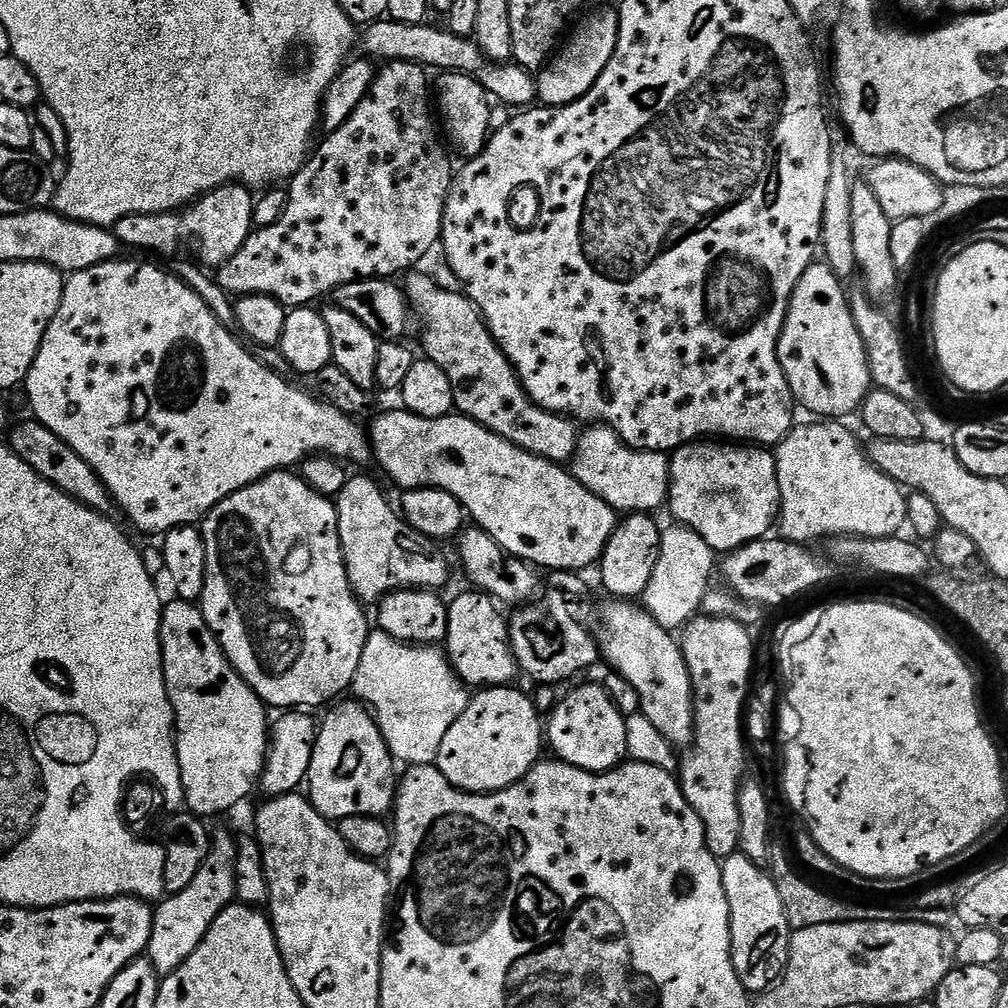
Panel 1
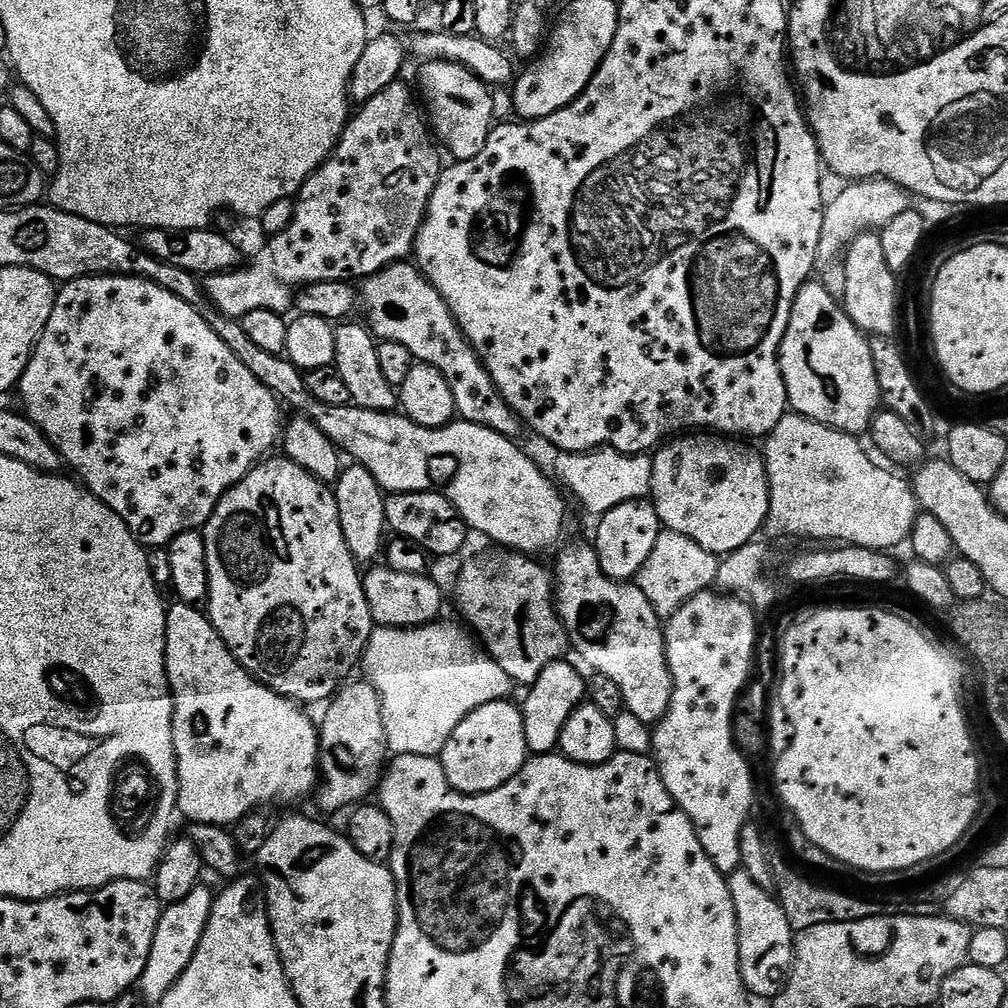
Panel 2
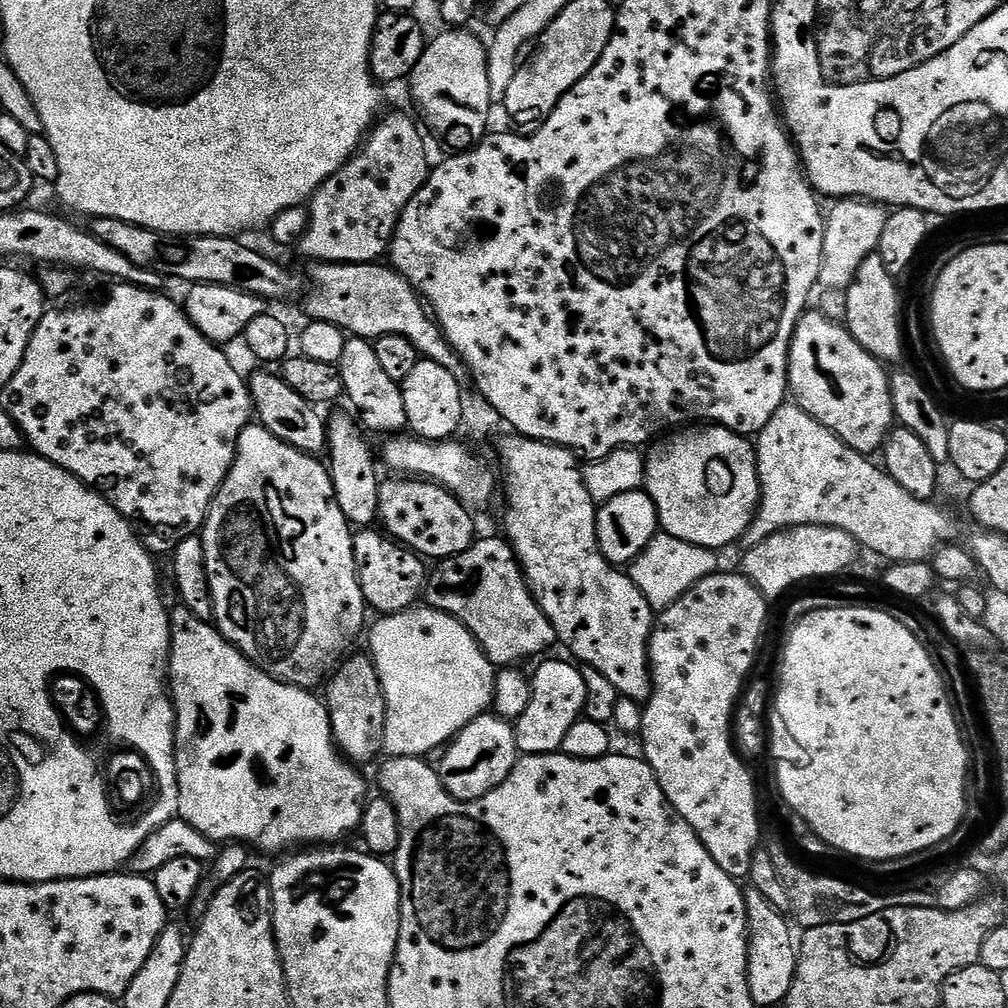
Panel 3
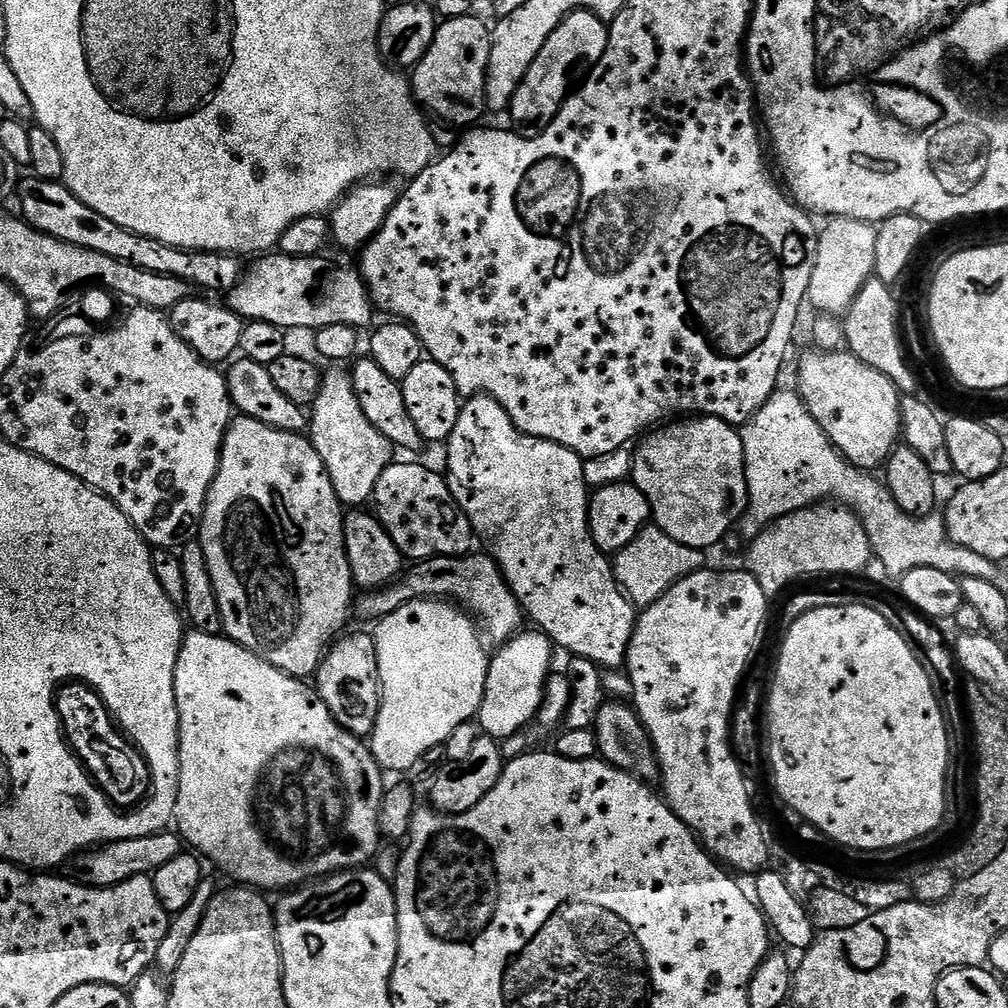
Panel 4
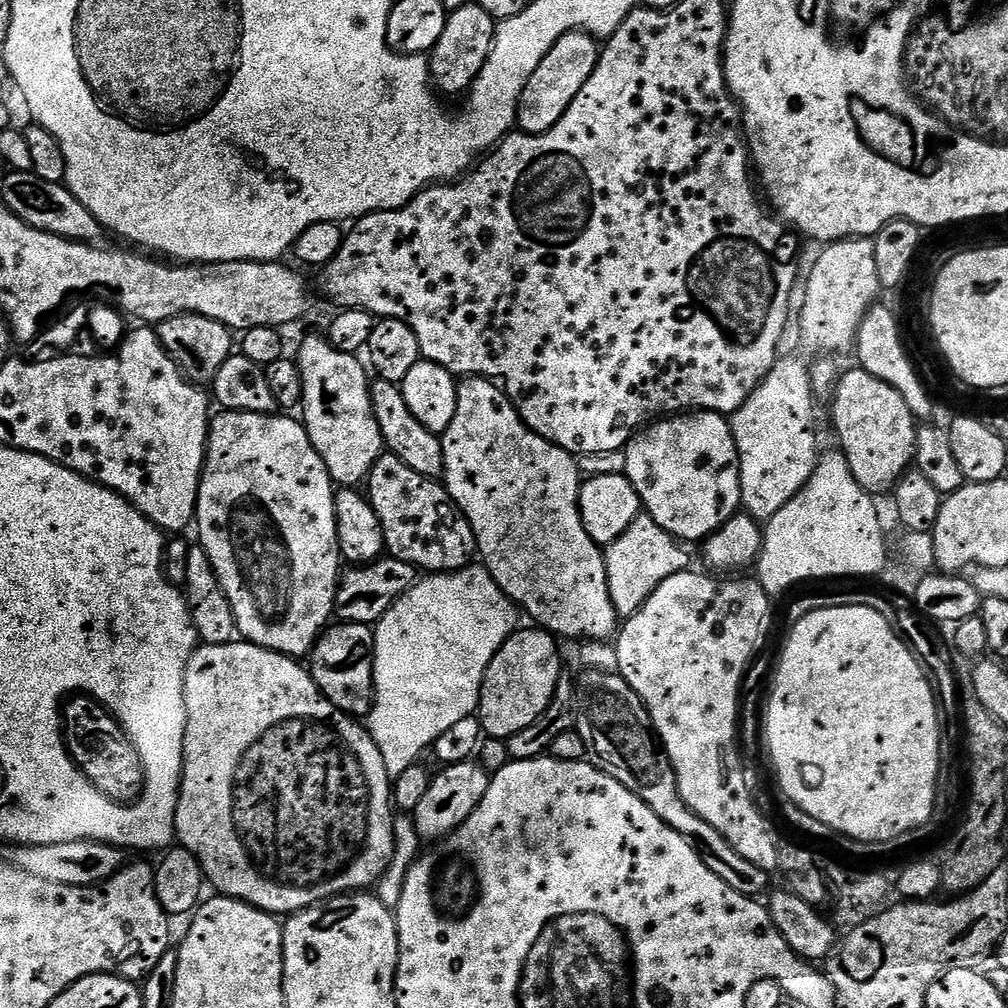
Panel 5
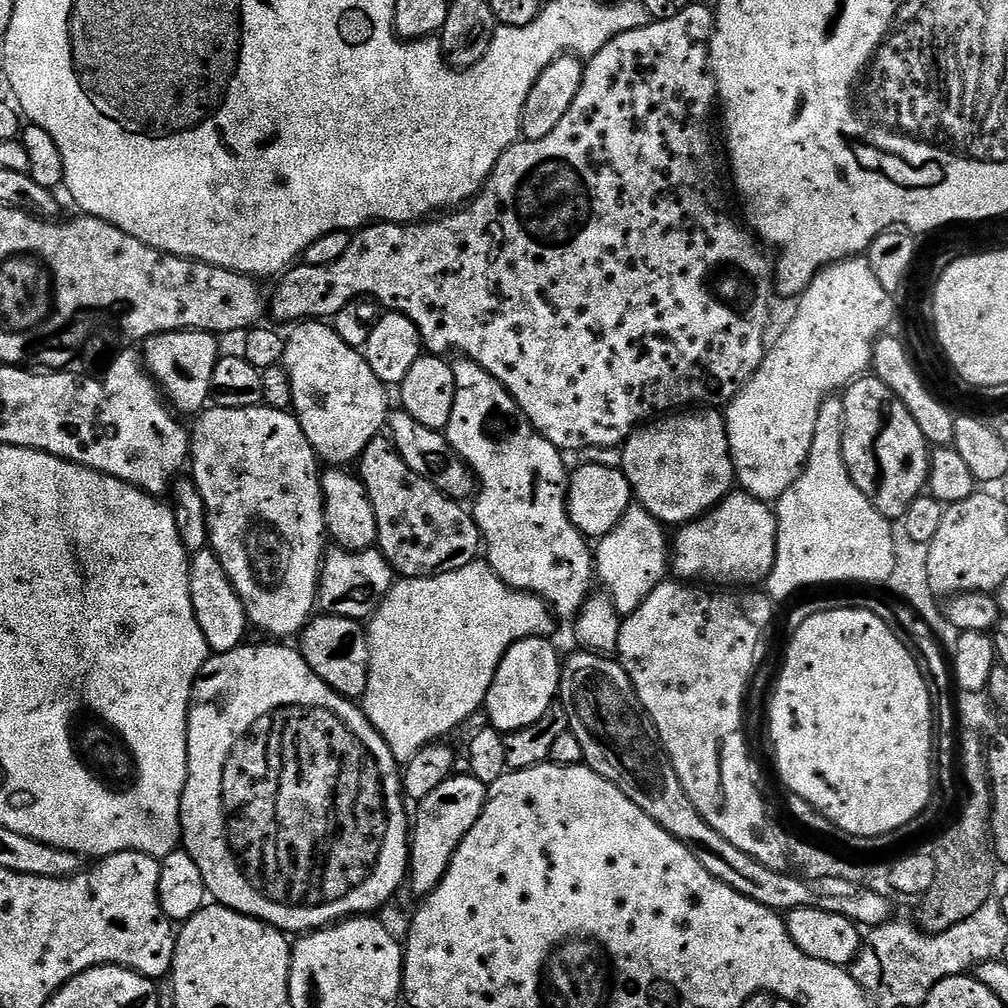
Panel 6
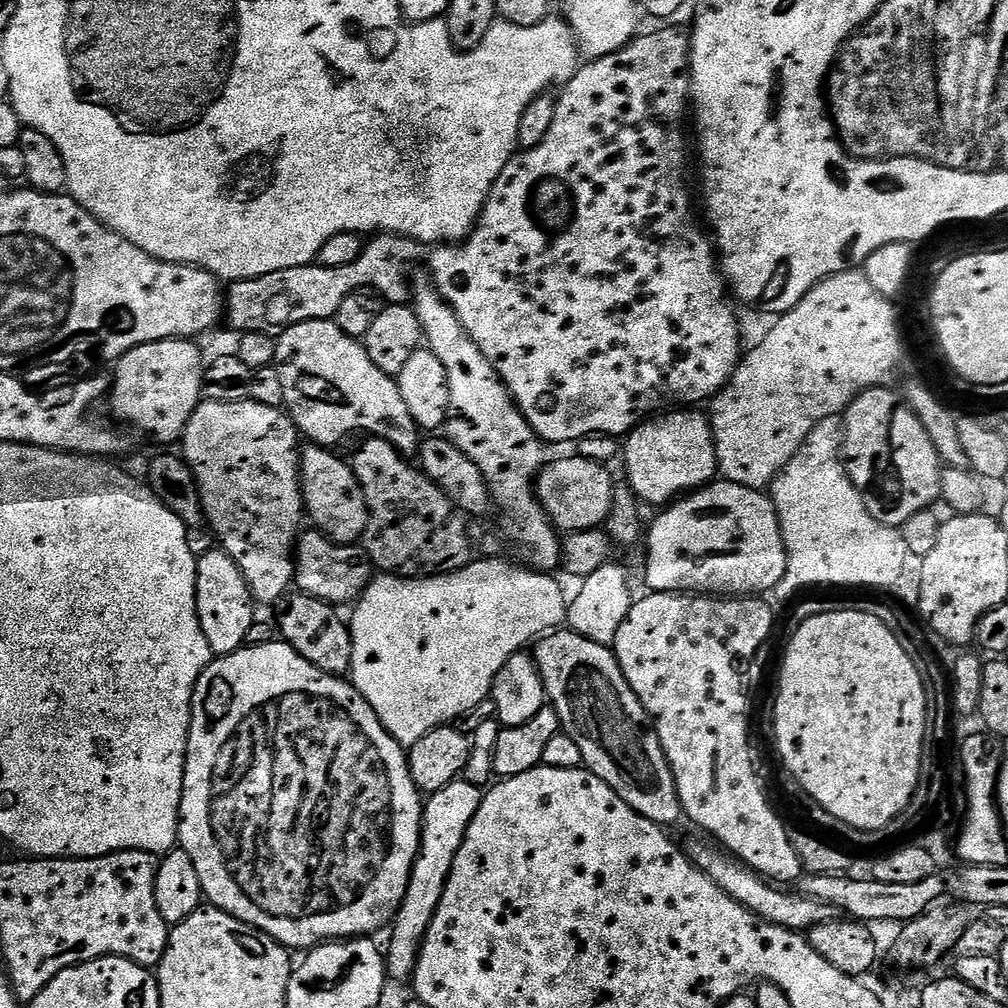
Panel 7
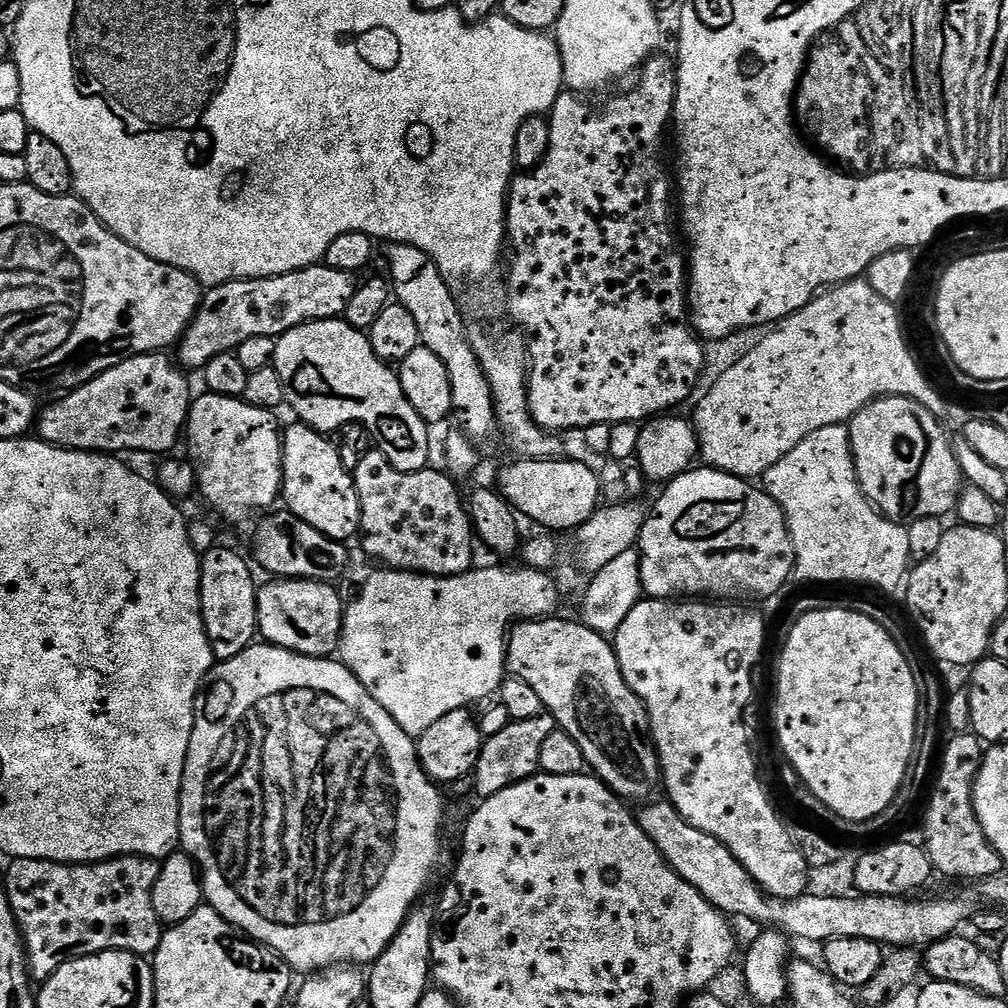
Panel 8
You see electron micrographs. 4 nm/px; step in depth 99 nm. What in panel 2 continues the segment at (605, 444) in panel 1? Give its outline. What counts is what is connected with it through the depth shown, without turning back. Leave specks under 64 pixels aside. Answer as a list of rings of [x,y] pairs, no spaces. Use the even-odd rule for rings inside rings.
[[[611,446],[607,448],[593,449],[590,452],[563,452],[557,455],[554,464],[555,477],[565,489],[571,492],[584,504],[585,508],[594,516],[601,516],[621,505],[622,502],[645,499],[652,490],[653,464],[649,455],[628,456]]]

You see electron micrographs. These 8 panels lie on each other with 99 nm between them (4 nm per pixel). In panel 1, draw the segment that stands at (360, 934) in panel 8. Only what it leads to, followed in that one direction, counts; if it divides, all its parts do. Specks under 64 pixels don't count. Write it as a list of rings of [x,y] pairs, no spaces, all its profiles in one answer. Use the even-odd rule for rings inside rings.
[[[172,598],[172,601],[165,603],[160,609],[160,645],[164,655],[164,677],[166,678],[166,690],[172,703],[172,715],[174,717],[174,735],[176,737],[176,757],[180,763],[180,773],[182,774],[182,786],[184,787],[184,804],[189,813],[195,814],[201,818],[216,816],[219,812],[228,812],[235,804],[240,804],[252,790],[257,787],[261,772],[264,769],[265,756],[269,748],[270,737],[270,715],[269,709],[261,700],[258,693],[255,692],[249,684],[244,681],[234,670],[234,666],[226,658],[222,646],[217,642],[216,635],[210,630],[206,622],[204,613],[200,611],[195,603]]]

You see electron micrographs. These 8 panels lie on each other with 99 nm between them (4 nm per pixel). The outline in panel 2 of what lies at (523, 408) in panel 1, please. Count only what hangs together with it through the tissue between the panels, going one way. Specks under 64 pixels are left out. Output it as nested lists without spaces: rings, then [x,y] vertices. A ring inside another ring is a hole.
[[[401,262],[376,272],[359,285],[358,300],[362,312],[368,315],[367,327],[377,341],[402,342],[410,350],[413,361],[434,366],[448,380],[454,394],[456,415],[461,420],[486,426],[503,436],[519,437],[522,421],[516,411],[504,401],[496,389],[494,378],[485,370],[484,364],[472,343],[458,326],[450,306],[434,290],[432,283],[420,273],[412,262]]]

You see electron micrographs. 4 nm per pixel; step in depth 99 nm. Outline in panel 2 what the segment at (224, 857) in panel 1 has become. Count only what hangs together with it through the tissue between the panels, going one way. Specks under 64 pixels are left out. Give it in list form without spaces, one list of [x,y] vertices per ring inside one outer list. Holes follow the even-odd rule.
[[[201,886],[190,890],[190,894],[182,898],[182,902],[169,904],[161,911],[158,930],[154,930],[154,942],[150,946],[150,958],[146,958],[146,970],[138,985],[139,995],[149,1005],[159,1006],[162,998],[166,998],[169,990],[176,985],[186,966],[190,966],[190,958],[194,958],[198,942],[202,942],[202,934],[210,918],[213,899],[213,889]]]

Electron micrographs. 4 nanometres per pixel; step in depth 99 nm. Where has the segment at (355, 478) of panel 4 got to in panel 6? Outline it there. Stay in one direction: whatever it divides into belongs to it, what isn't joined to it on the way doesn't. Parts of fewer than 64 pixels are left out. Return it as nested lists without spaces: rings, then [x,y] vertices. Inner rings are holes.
[[[300,322],[293,328],[296,329],[290,334],[287,333],[284,341],[282,361],[290,378],[291,411],[302,426],[310,446],[325,465],[348,466],[351,460],[352,463],[359,461],[369,442],[385,431],[390,411],[389,389],[377,378],[374,370],[370,370],[370,366],[364,361],[363,351],[342,342],[342,338],[331,323]]]

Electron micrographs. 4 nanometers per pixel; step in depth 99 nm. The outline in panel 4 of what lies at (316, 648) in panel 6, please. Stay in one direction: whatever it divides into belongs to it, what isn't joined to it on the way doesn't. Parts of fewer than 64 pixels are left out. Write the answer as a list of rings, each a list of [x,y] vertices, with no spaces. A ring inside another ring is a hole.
[[[356,632],[353,636],[344,634],[333,643],[332,647],[324,653],[324,660],[314,677],[314,687],[320,693],[322,702],[330,710],[330,714],[350,734],[361,738],[371,737],[376,729],[378,714],[380,713],[380,677],[376,675],[378,670],[378,654],[376,653],[376,641],[371,635],[364,632]]]

